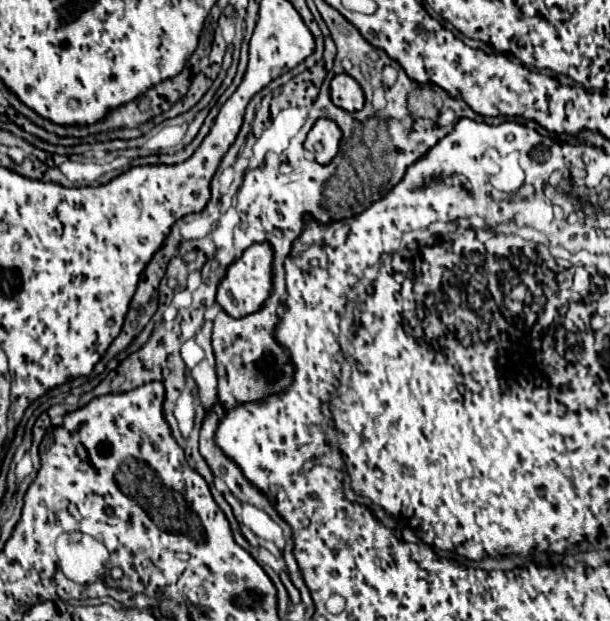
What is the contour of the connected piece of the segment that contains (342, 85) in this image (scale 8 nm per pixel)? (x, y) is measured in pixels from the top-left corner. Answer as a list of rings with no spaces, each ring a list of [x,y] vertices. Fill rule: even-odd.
[[[339,74],[331,80],[331,100],[335,106],[339,106],[347,112],[357,112],[365,104],[361,86],[349,74]]]

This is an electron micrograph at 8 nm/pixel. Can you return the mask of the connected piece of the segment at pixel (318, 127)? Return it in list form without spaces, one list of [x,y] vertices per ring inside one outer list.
[[[321,118],[315,122],[311,132],[307,134],[305,148],[309,152],[313,152],[313,156],[319,164],[329,164],[335,158],[335,154],[339,152],[341,136],[343,136],[343,132],[333,120]]]

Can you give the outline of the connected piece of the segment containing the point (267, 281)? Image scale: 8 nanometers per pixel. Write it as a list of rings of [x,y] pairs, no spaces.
[[[257,242],[249,246],[243,256],[227,268],[225,278],[217,288],[219,306],[233,318],[243,318],[259,312],[265,306],[265,300],[273,292],[273,246],[269,242]]]

